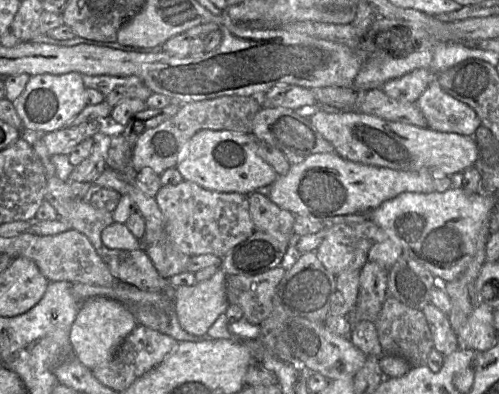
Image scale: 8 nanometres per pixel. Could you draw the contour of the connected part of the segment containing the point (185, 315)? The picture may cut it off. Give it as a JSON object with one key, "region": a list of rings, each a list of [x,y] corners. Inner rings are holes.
{"region":[[[220,269],[208,280],[197,282],[192,286],[175,287],[174,311],[180,326],[196,337],[206,337],[208,329],[215,320],[225,313],[230,305],[226,297],[227,275]]]}

